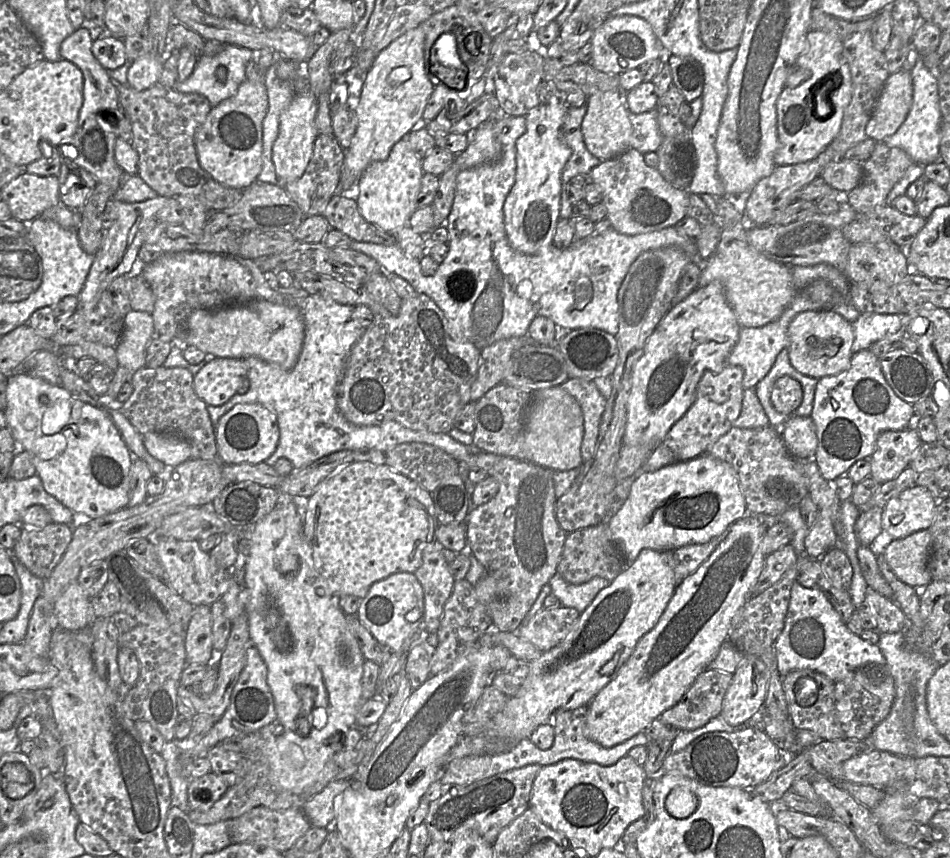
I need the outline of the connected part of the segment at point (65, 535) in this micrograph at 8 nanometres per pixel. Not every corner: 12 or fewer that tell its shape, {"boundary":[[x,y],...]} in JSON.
{"boundary":[[67,524],[24,528],[11,550],[46,579],[73,535]]}

